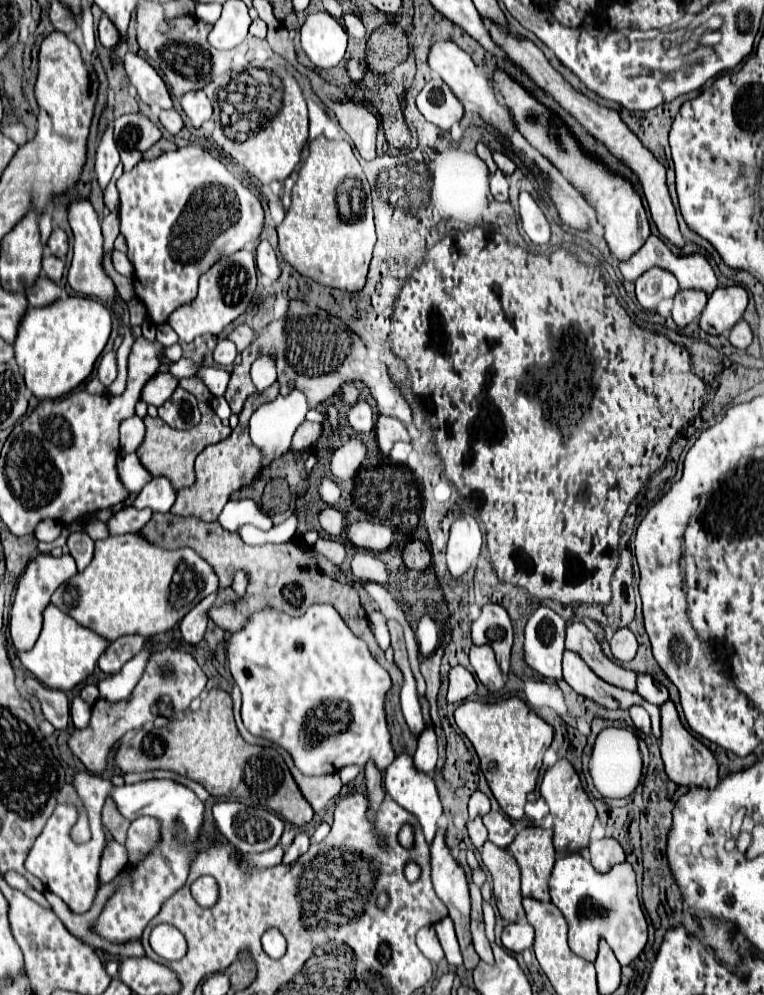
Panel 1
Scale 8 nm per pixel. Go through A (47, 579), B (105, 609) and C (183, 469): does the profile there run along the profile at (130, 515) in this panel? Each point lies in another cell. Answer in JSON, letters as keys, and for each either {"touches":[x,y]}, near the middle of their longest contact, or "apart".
{"A":"apart","B":{"touches":[123,534]},"C":"apart"}

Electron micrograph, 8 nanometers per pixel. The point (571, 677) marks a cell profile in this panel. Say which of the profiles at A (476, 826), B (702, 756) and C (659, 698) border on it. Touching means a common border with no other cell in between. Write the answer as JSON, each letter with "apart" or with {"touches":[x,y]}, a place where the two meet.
{"A":"apart","B":{"touches":[660,724]},"C":{"touches":[647,700]}}

